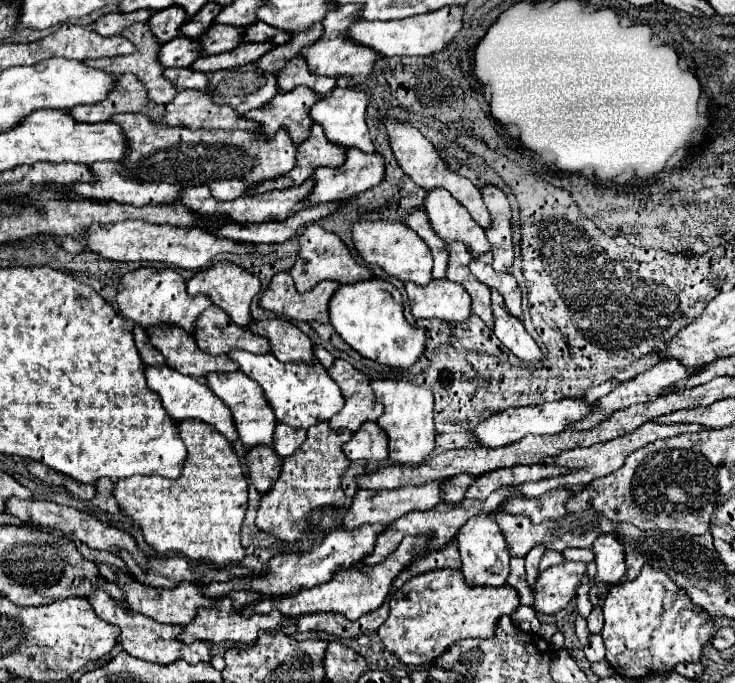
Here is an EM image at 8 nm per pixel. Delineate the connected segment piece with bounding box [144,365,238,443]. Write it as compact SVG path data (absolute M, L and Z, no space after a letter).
M156 365L156 367L146 367L144 369L144 375L146 375L146 385L150 391L154 391L160 401L162 401L162 407L166 409L166 413L174 419L174 421L180 421L180 419L198 419L202 423L208 423L212 425L216 431L220 431L230 443L236 441L236 429L234 429L234 421L232 421L232 415L228 411L228 407L208 389L204 387L202 381L194 379L194 377L188 377L188 375L182 375L182 373L176 373L174 369L168 369L166 365Z

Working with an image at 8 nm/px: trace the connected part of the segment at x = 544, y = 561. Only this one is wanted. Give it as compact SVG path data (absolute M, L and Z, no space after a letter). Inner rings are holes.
M544 551L542 559L540 559L538 569L540 569L540 571L544 571L544 569L548 569L550 565L556 565L556 563L562 563L562 561L564 561L562 553L558 553L558 551Z

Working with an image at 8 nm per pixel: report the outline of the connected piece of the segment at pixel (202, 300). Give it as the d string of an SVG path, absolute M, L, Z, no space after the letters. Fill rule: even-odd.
M142 267L136 271L126 273L120 279L118 285L118 309L120 313L142 325L142 327L150 327L150 325L158 325L158 323L168 323L168 325L176 325L182 327L184 331L192 333L196 317L208 307L212 305L212 301L208 297L190 297L186 291L186 283L182 279L182 275L174 269L154 269L154 267Z

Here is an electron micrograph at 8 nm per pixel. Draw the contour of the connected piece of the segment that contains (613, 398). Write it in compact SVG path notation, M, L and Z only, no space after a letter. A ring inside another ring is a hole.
M660 361L652 369L636 375L630 381L620 383L614 391L610 391L608 395L598 399L594 405L594 411L588 417L580 419L578 423L572 423L568 429L592 429L600 421L608 419L610 413L614 413L616 409L654 401L656 393L660 393L660 389L668 389L668 385L672 385L692 373L696 373L696 371L684 369L684 365L680 365L678 361Z

